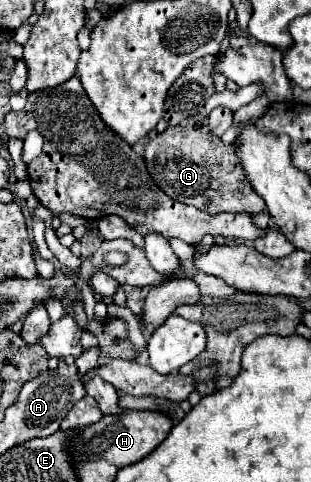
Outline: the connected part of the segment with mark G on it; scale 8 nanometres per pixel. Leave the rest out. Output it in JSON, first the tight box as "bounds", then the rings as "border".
{"bounds":[144,114,266,214],"border":[[[196,114],[182,122],[182,126],[168,126],[162,134],[148,142],[144,160],[150,176],[164,194],[182,204],[192,204],[208,214],[220,212],[250,212],[266,210],[262,198],[254,192],[238,164],[236,144],[224,144],[208,128],[208,116]]]}

